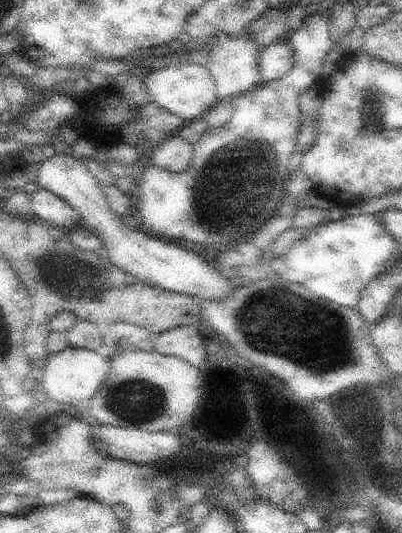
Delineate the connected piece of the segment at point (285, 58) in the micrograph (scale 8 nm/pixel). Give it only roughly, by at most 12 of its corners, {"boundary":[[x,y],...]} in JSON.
{"boundary":[[286,39],[261,49],[261,82],[285,76],[293,63]]}

